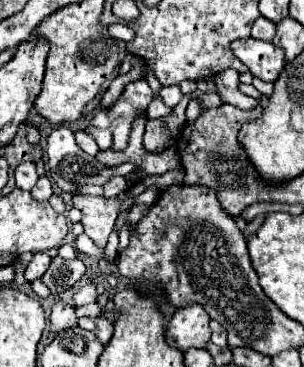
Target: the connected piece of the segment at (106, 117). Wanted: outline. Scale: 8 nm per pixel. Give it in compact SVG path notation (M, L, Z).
M144 78L130 82L130 84L126 84L118 102L106 110L98 110L90 124L94 124L96 128L106 126L114 136L112 150L122 152L128 146L128 138L130 138L134 120L138 116L146 114L148 104L152 100L154 100L154 90L148 86L148 82Z

